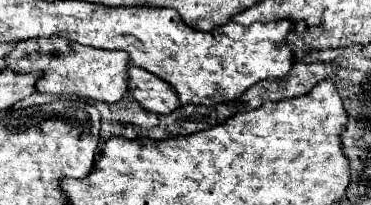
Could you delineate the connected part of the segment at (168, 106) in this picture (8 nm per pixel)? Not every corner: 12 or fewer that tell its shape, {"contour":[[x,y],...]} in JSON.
{"contour":[[132,65],[130,95],[148,111],[170,113],[180,99],[166,81]]}

